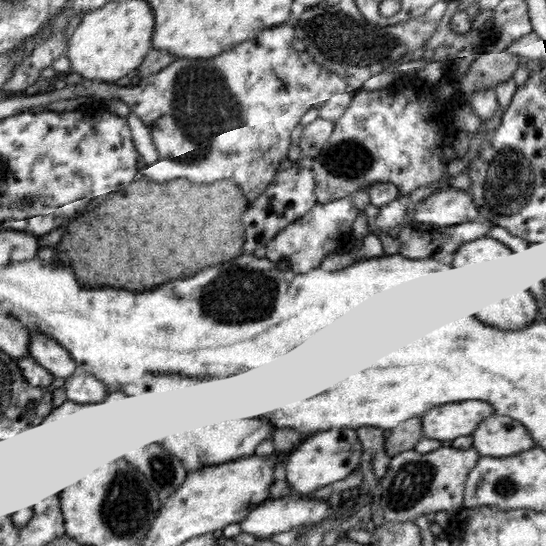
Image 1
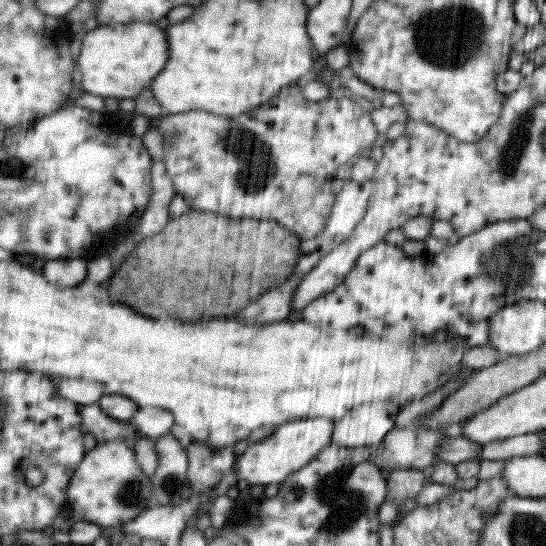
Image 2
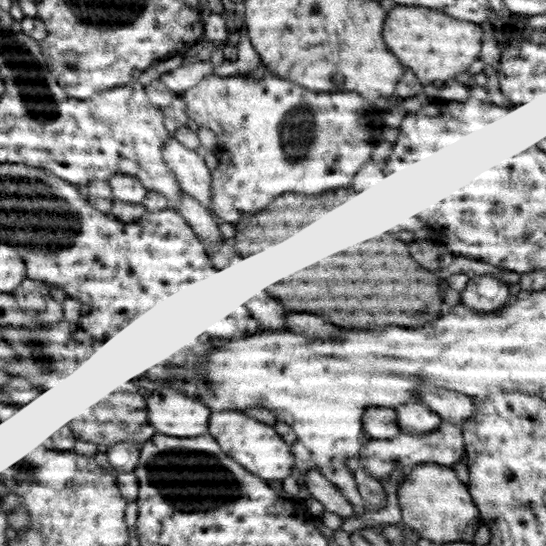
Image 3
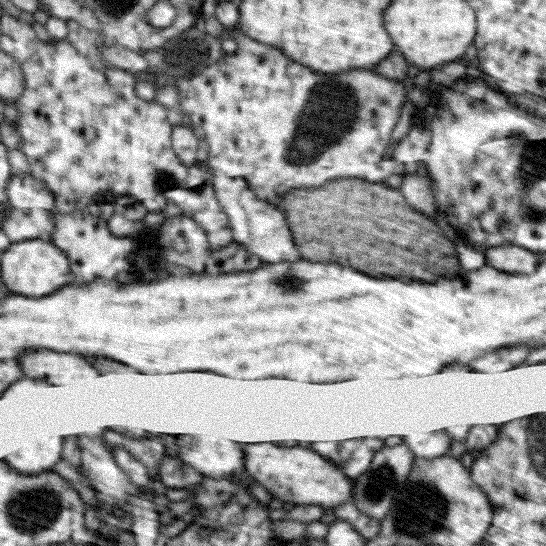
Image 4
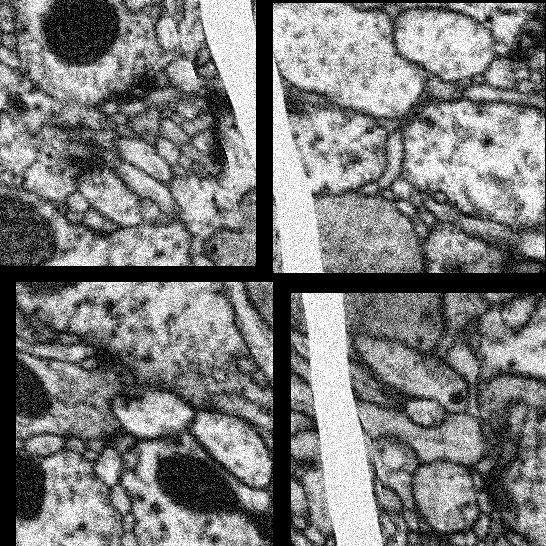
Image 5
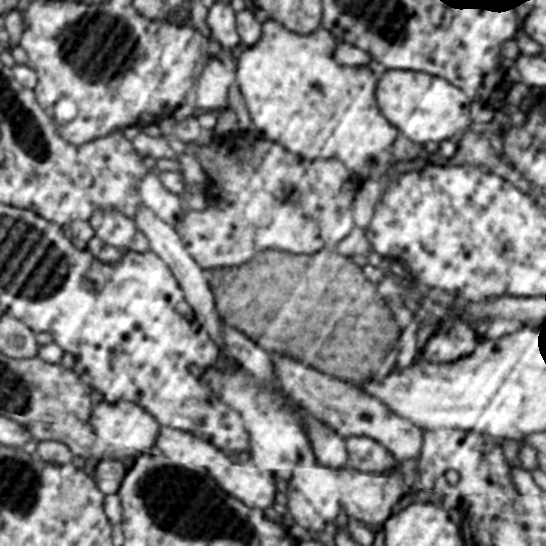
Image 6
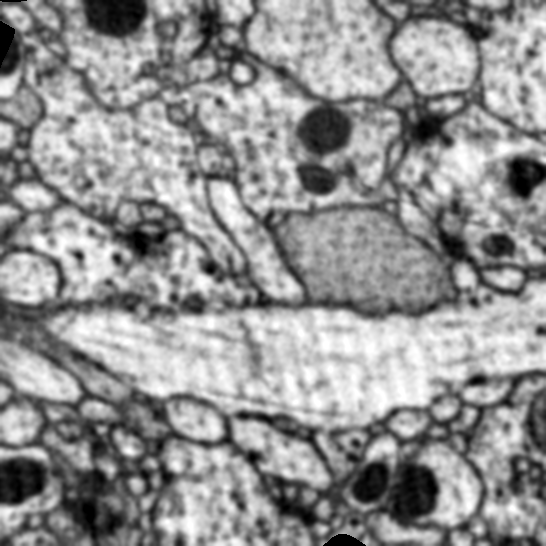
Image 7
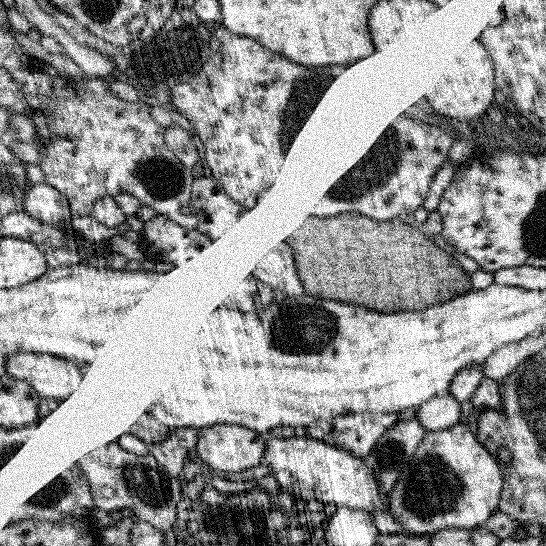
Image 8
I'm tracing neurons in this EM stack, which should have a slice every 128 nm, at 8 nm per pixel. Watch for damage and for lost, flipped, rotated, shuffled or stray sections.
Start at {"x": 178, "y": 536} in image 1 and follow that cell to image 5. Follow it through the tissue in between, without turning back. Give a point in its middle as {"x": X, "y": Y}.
{"x": 231, "y": 442}

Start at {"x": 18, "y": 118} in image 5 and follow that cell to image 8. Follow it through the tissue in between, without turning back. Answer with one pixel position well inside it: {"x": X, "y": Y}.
{"x": 89, "y": 142}

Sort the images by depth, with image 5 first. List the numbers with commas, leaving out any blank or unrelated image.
5, 6, 3, 2, 7, 4, 8, 1

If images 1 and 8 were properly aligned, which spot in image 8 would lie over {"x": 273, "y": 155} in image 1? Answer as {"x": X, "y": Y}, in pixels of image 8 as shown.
{"x": 228, "y": 164}

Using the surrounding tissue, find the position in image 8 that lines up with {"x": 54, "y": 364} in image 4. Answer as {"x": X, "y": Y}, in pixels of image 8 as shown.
{"x": 22, "y": 362}

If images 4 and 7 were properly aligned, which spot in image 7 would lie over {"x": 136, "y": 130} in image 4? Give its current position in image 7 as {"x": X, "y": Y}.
{"x": 162, "y": 147}

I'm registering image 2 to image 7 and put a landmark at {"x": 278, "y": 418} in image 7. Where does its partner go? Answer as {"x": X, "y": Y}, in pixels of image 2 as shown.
{"x": 273, "y": 426}

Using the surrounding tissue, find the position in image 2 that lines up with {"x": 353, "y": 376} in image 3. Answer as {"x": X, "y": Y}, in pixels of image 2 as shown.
{"x": 193, "y": 377}

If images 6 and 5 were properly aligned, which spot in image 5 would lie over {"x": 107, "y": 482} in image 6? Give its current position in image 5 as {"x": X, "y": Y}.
{"x": 114, "y": 472}

